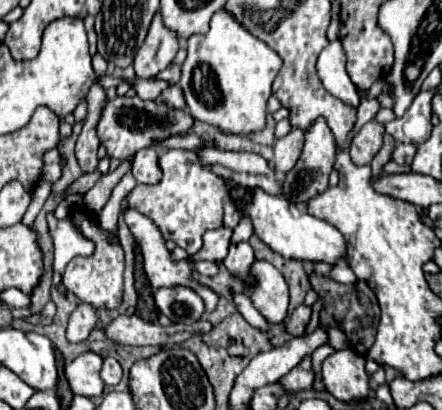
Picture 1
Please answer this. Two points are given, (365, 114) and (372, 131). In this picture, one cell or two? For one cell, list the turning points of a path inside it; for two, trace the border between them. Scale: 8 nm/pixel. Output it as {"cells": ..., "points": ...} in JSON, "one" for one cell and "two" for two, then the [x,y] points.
{"cells":"two","points":[[350,139],[353,139],[355,137],[355,134],[365,124],[367,124],[367,122],[374,121]]}

